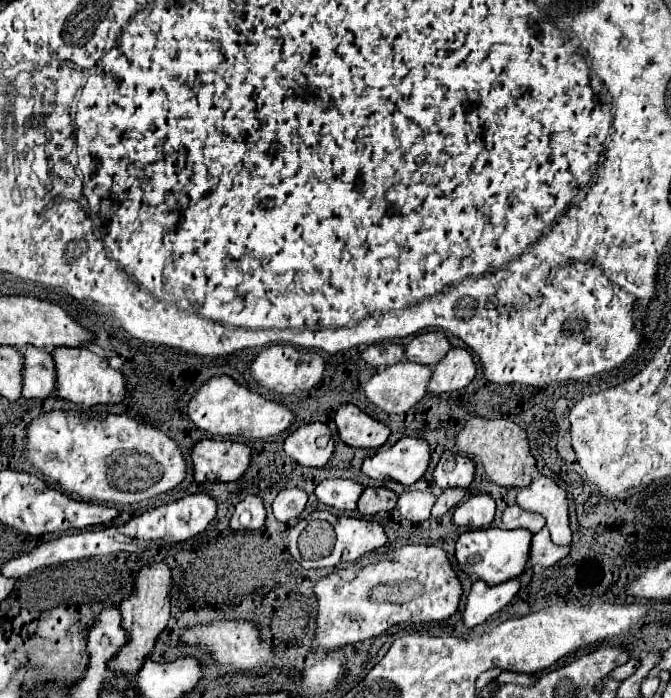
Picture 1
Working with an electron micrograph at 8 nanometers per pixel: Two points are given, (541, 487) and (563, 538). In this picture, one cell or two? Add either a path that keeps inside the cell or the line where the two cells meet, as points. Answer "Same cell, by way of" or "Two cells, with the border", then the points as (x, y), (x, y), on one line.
Same cell, by way of (553, 510)

